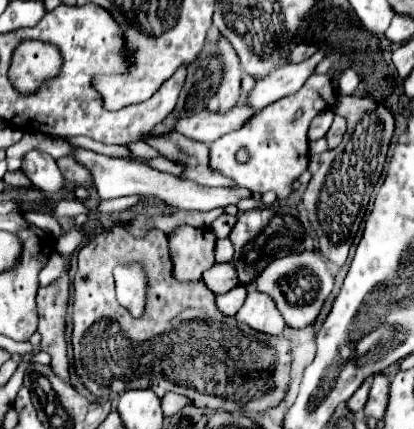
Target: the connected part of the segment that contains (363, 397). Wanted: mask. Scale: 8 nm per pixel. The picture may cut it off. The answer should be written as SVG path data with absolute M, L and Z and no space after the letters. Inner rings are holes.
M365 380L365 382L359 386L359 390L347 400L347 408L349 408L351 412L363 410L363 406L365 406L365 402L367 402L367 396L369 396L369 388L371 388L371 380Z

